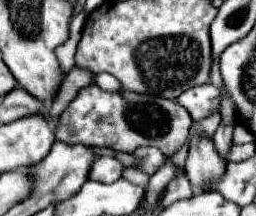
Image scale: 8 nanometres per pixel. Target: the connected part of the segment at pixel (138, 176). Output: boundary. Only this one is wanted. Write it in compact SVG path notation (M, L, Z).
M124 168L122 178L126 178L128 182L134 182L134 184L146 186L146 182L148 182L148 178L150 178L150 176L146 176L140 168L138 168L138 170L136 170L136 168Z

